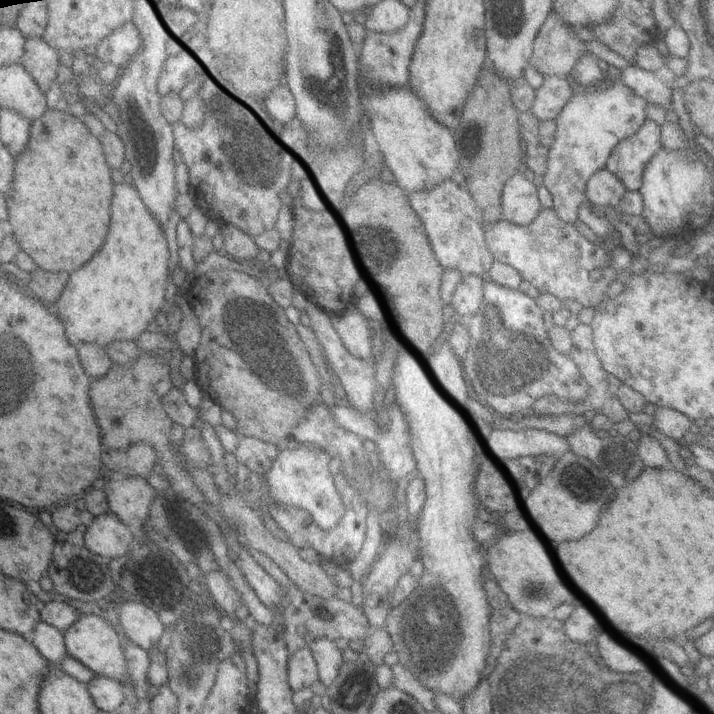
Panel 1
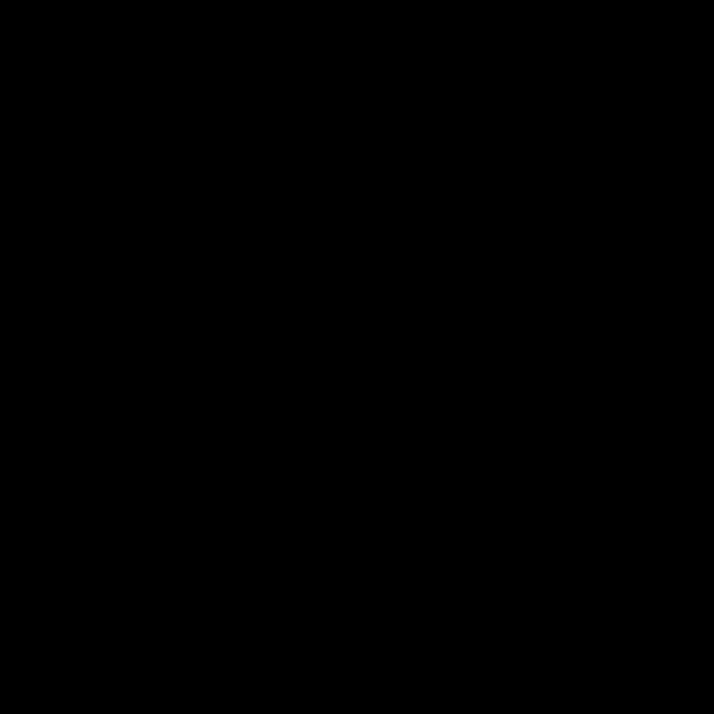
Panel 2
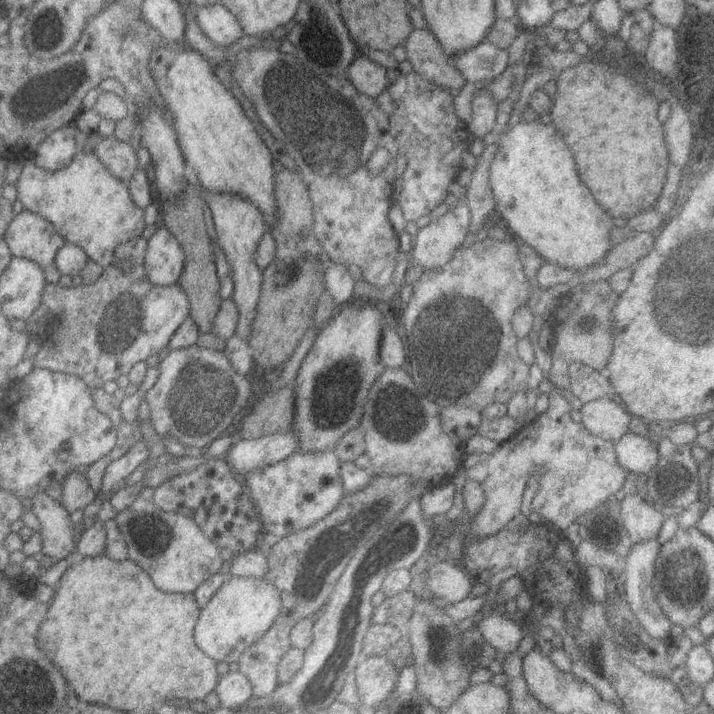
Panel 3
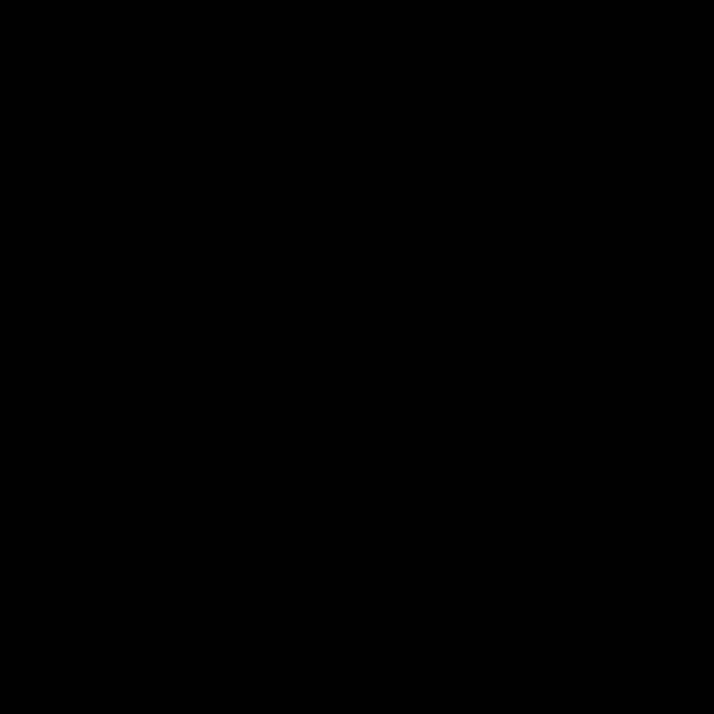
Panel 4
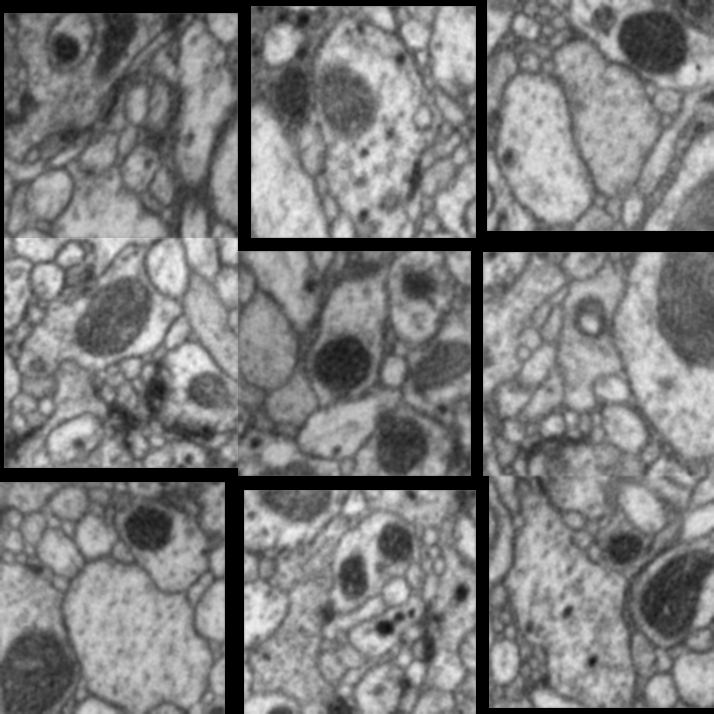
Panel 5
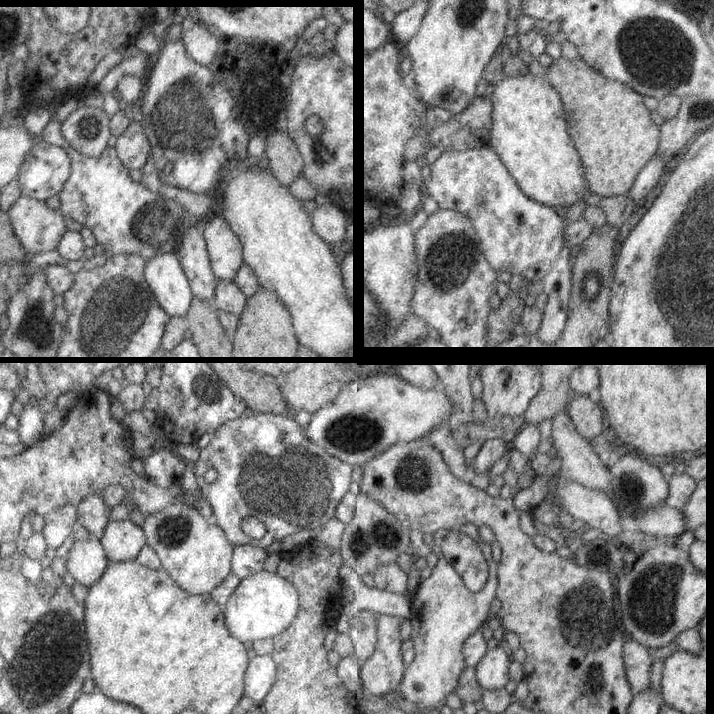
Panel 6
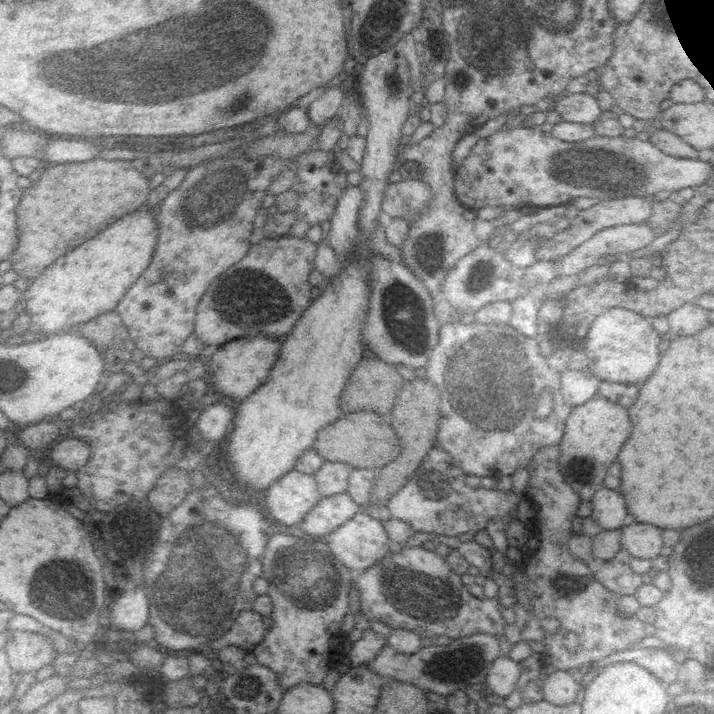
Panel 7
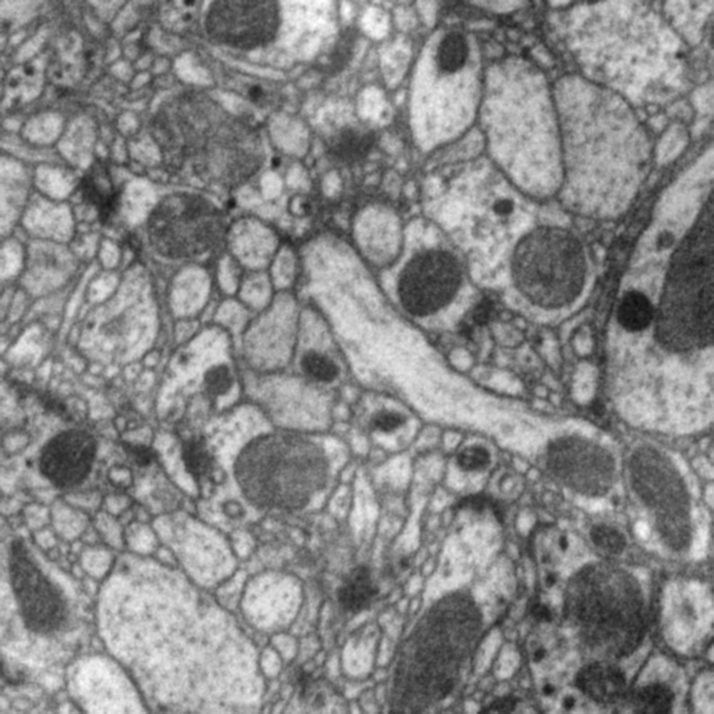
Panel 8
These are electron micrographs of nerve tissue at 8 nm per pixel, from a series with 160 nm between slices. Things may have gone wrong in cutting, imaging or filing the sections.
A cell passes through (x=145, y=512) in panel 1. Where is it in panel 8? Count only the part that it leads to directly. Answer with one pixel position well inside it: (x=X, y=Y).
(x=586, y=381)

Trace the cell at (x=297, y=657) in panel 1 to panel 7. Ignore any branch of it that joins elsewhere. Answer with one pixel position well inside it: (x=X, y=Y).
(x=583, y=108)

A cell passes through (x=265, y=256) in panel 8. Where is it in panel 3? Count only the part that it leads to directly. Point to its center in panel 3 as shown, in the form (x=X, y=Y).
(x=239, y=226)

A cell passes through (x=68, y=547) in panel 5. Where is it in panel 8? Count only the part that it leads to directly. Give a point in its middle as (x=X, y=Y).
(x=97, y=561)

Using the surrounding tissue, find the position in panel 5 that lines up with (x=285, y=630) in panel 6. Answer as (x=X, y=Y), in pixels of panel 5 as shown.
(x=273, y=633)

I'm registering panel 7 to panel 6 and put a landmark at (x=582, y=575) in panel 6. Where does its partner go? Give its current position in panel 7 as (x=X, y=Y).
(x=459, y=50)

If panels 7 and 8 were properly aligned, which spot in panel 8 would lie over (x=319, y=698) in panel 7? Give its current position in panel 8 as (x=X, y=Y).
(x=61, y=189)

